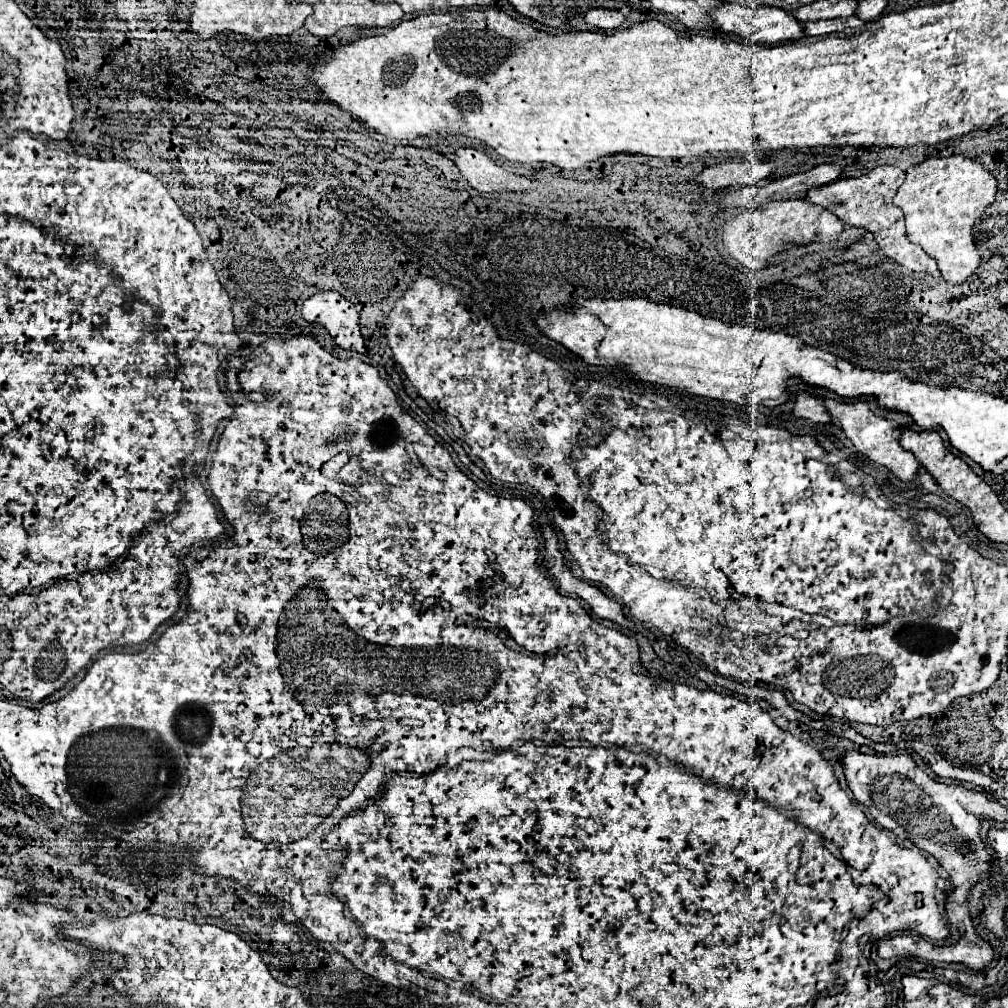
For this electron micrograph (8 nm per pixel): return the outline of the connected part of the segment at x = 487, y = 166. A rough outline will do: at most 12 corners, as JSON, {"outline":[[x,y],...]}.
{"outline":[[457,149],[455,165],[483,193],[525,191],[519,177],[477,149]]}

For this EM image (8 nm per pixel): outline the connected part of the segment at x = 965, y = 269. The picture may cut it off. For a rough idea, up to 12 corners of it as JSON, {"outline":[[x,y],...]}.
{"outline":[[965,155],[907,169],[907,239],[951,285],[983,257],[973,225],[997,179]]}

